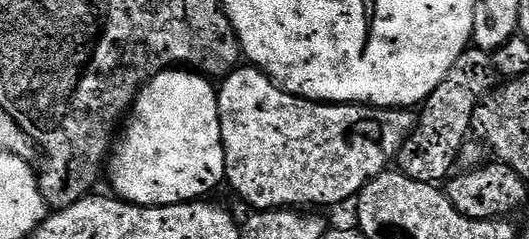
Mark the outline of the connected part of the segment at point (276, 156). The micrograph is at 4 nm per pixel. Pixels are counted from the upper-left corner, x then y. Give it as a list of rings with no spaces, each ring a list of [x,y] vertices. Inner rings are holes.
[[[238,67],[224,78],[219,87],[219,100],[221,102],[221,126],[225,140],[225,167],[227,170],[228,184],[233,184],[233,189],[247,201],[254,210],[280,209],[282,207],[317,207],[313,205],[337,205],[340,201],[352,202],[360,194],[369,181],[380,176],[390,168],[389,165],[401,153],[405,140],[412,138],[413,129],[412,112],[404,109],[374,109],[372,105],[335,105],[323,101],[309,101],[306,97],[297,97],[282,89],[268,73],[261,72],[256,67]]]

